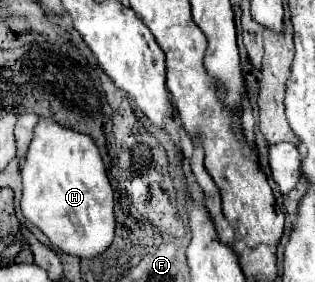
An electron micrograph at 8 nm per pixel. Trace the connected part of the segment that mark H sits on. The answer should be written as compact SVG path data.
M40 118L24 158L22 186L24 218L38 226L58 250L78 258L94 258L112 244L114 190L90 136L64 128L52 118Z

